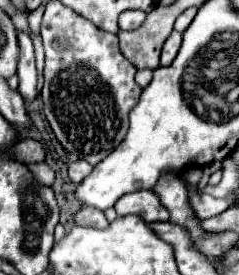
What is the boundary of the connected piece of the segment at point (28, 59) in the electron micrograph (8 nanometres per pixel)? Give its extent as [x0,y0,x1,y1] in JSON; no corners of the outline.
[17,31,39,103]

